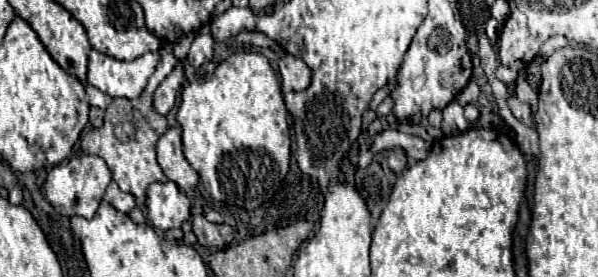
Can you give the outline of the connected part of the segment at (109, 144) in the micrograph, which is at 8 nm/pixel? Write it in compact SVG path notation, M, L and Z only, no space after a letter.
M160 47L160 55L162 57L156 67L156 73L150 77L142 95L136 99L114 99L106 109L104 125L100 129L90 131L88 153L94 153L108 163L108 167L112 171L112 179L118 183L118 187L122 191L136 197L138 207L142 207L144 197L146 197L146 187L150 183L154 183L154 177L164 175L160 165L156 163L156 141L168 129L168 123L166 123L166 117L162 117L160 113L154 111L152 93L156 91L158 83L166 75L172 73L172 69L176 67L176 57L172 55L170 49L164 49L164 47Z

